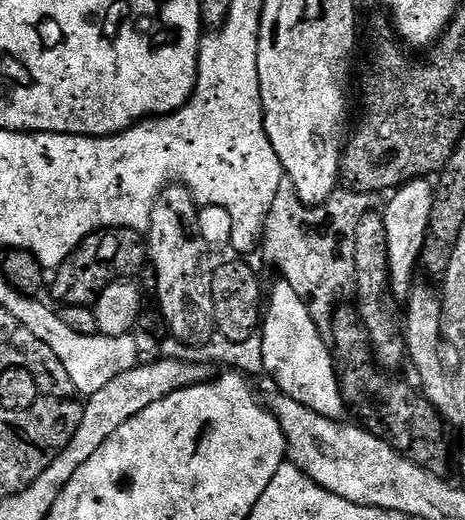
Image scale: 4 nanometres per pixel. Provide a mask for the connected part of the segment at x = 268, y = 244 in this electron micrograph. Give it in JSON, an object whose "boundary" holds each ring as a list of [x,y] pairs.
{"boundary":[[[284,177],[276,193],[276,198],[272,201],[272,207],[269,208],[268,219],[265,220],[265,227],[263,229],[263,239],[260,243],[260,251],[264,253],[265,259],[280,271],[279,276],[281,280],[286,281],[292,287],[292,291],[296,291],[296,295],[300,295],[306,301],[312,312],[313,322],[316,323],[317,329],[324,335],[331,332],[334,322],[334,315],[331,315],[329,311],[330,299],[328,297],[328,291],[332,283],[327,277],[334,265],[333,257],[336,247],[330,243],[329,235],[323,233],[322,229],[330,228],[330,233],[334,237],[340,237],[343,233],[349,234],[356,226],[358,219],[375,208],[374,201],[375,198],[371,194],[356,194],[349,190],[338,189],[335,190],[323,205],[305,205],[296,195],[294,185]]]}

